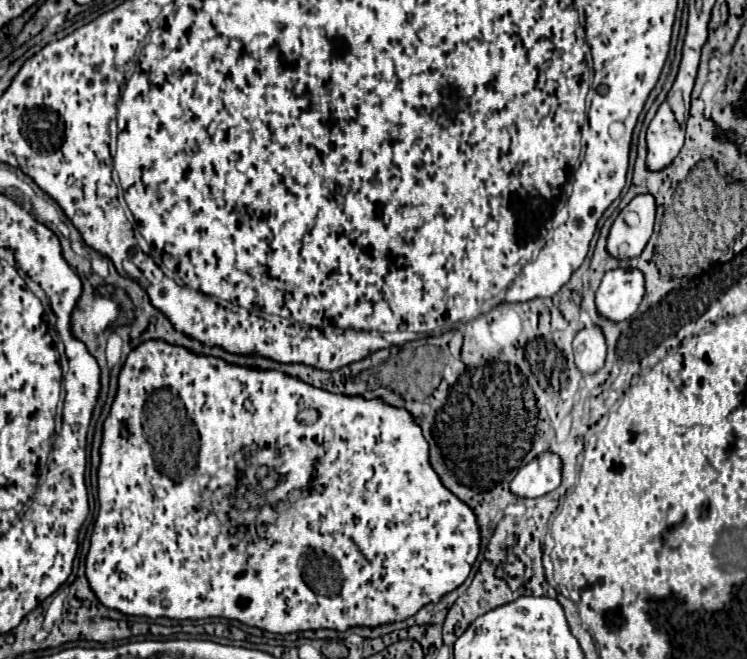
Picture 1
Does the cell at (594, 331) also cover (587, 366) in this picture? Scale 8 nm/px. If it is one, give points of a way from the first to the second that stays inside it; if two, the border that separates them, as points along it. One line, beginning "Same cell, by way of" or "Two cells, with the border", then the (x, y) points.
Same cell, by way of (594, 349)

